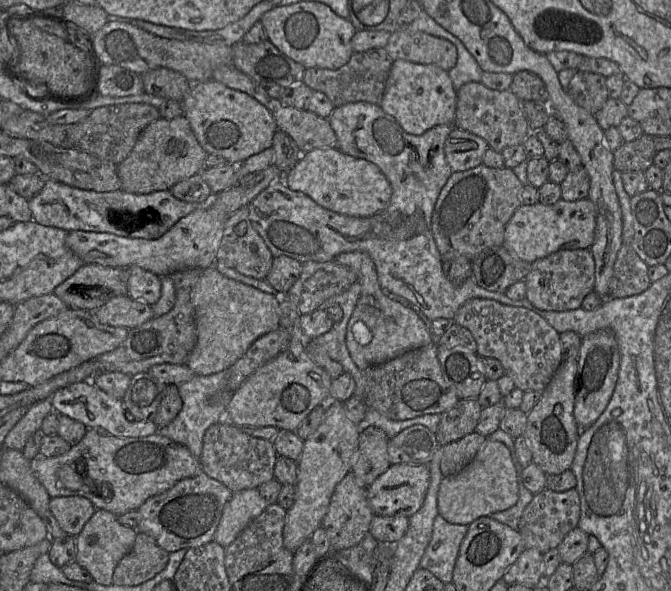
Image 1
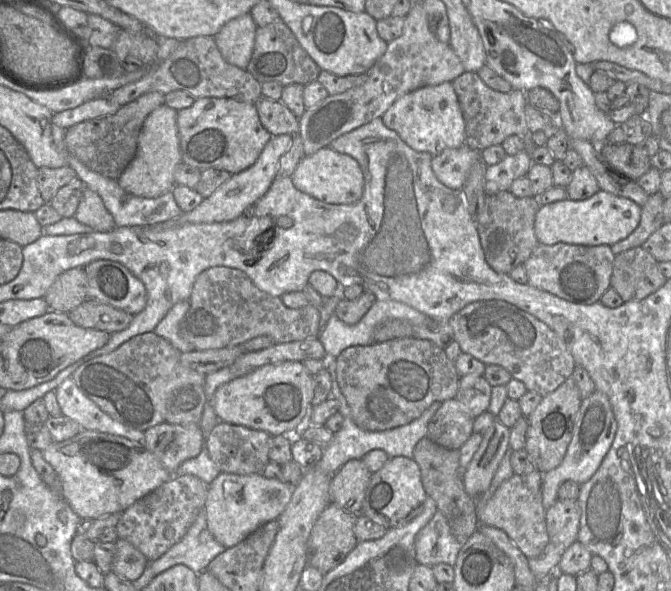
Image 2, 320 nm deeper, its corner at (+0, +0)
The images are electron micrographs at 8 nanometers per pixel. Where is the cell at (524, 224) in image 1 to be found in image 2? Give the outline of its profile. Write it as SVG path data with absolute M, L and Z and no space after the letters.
M599 190L586 200L569 198L540 206L535 216L535 235L540 244L559 242L586 246L609 245L628 237L639 225L641 206L634 201Z

